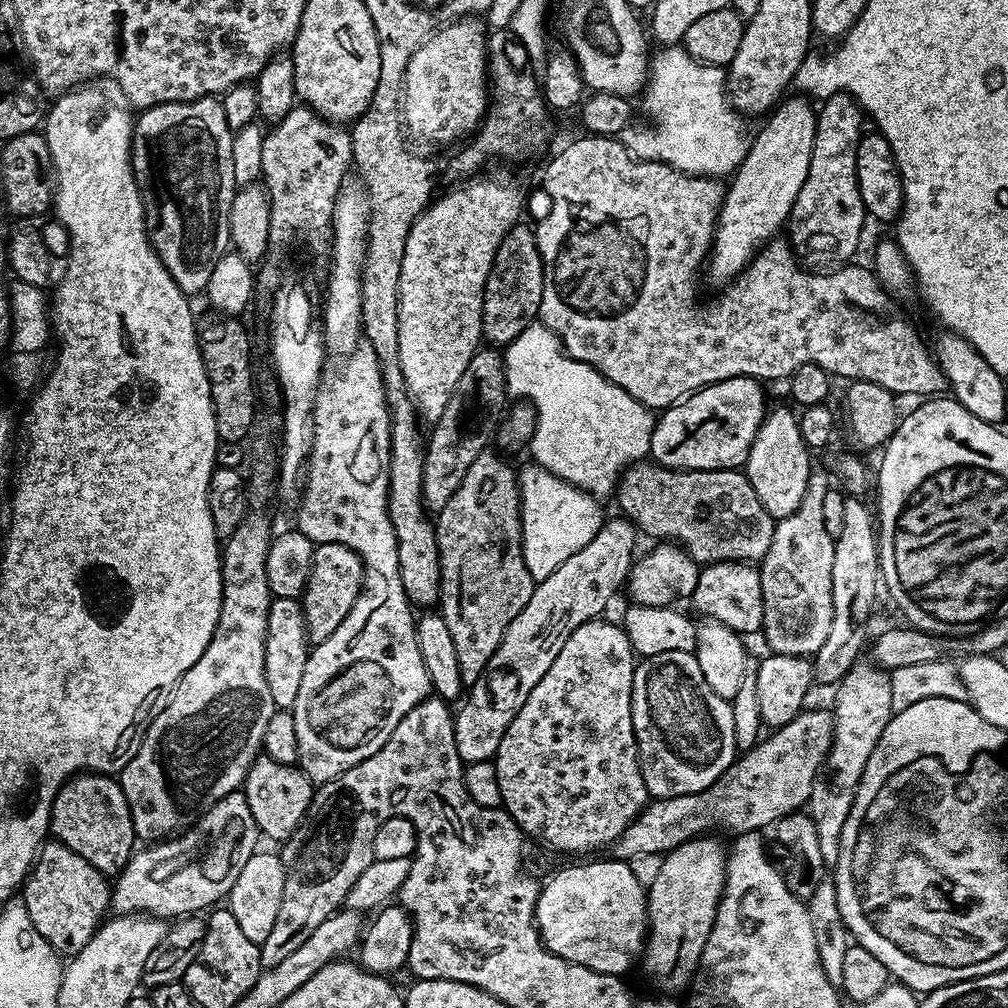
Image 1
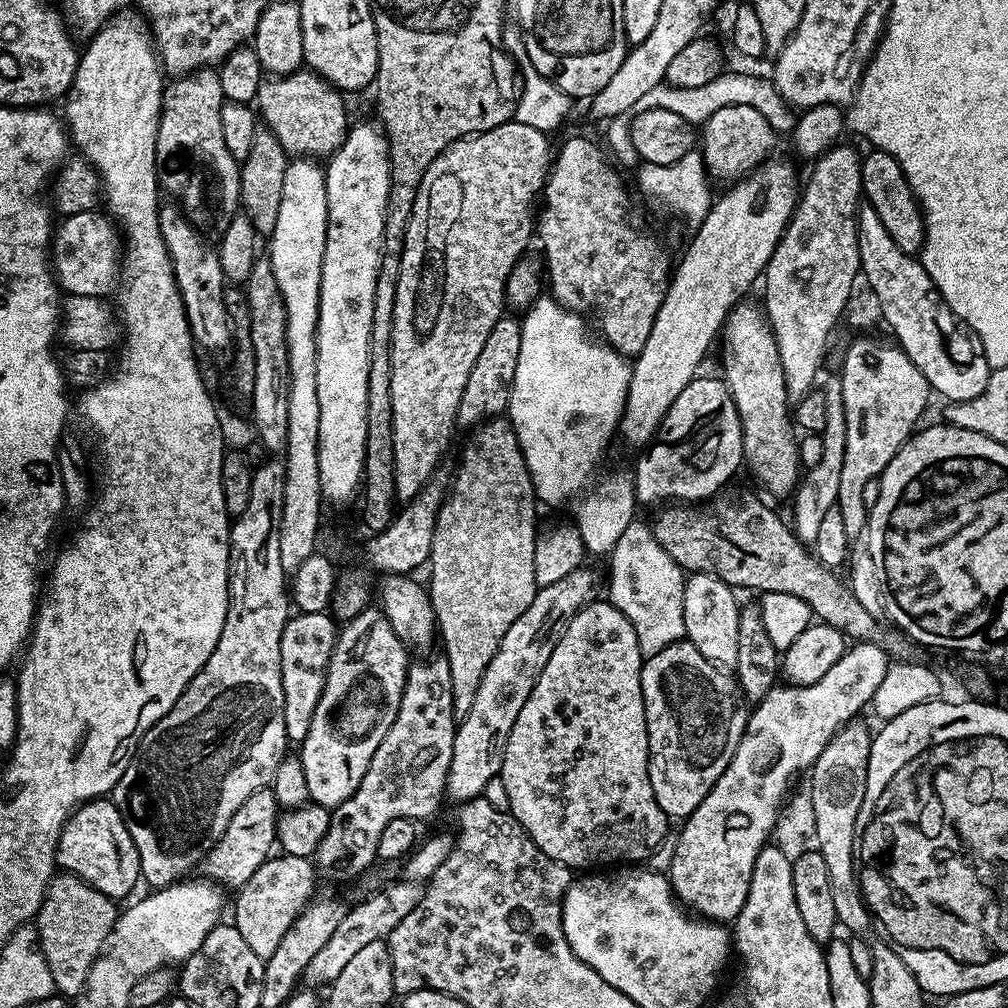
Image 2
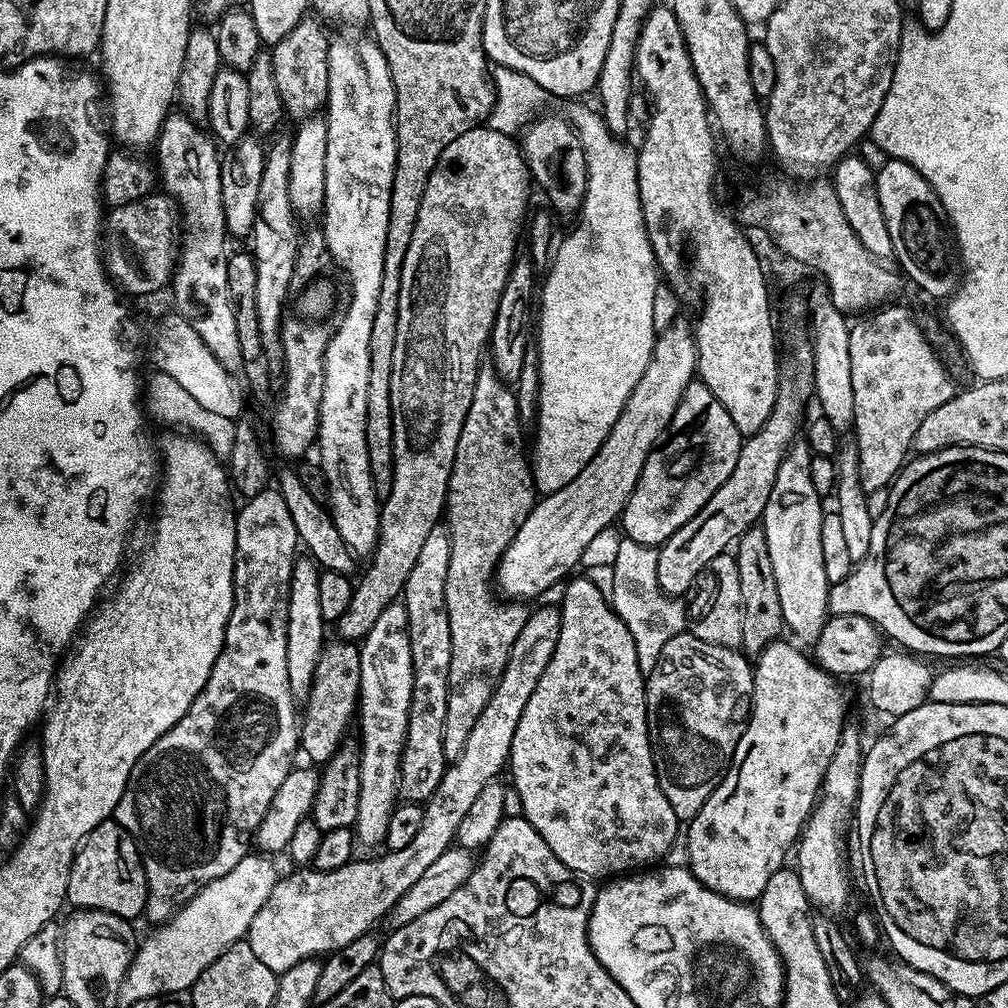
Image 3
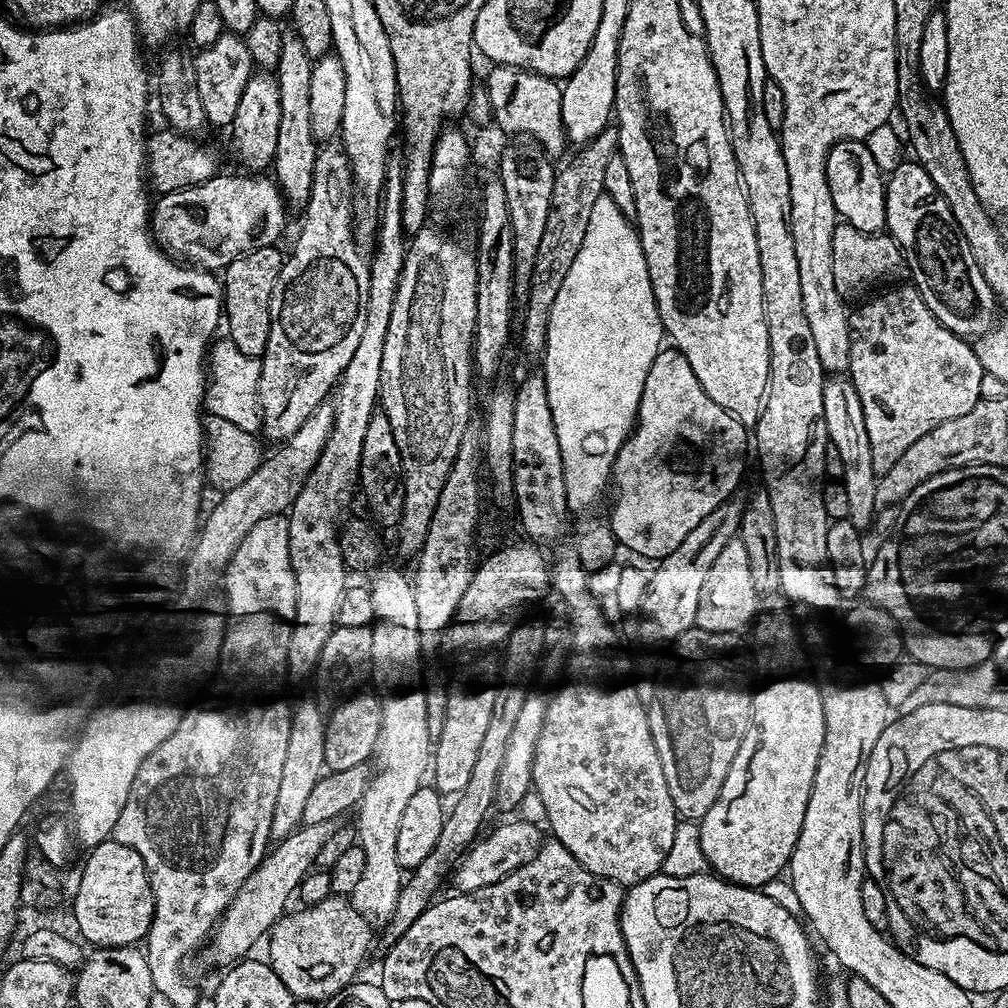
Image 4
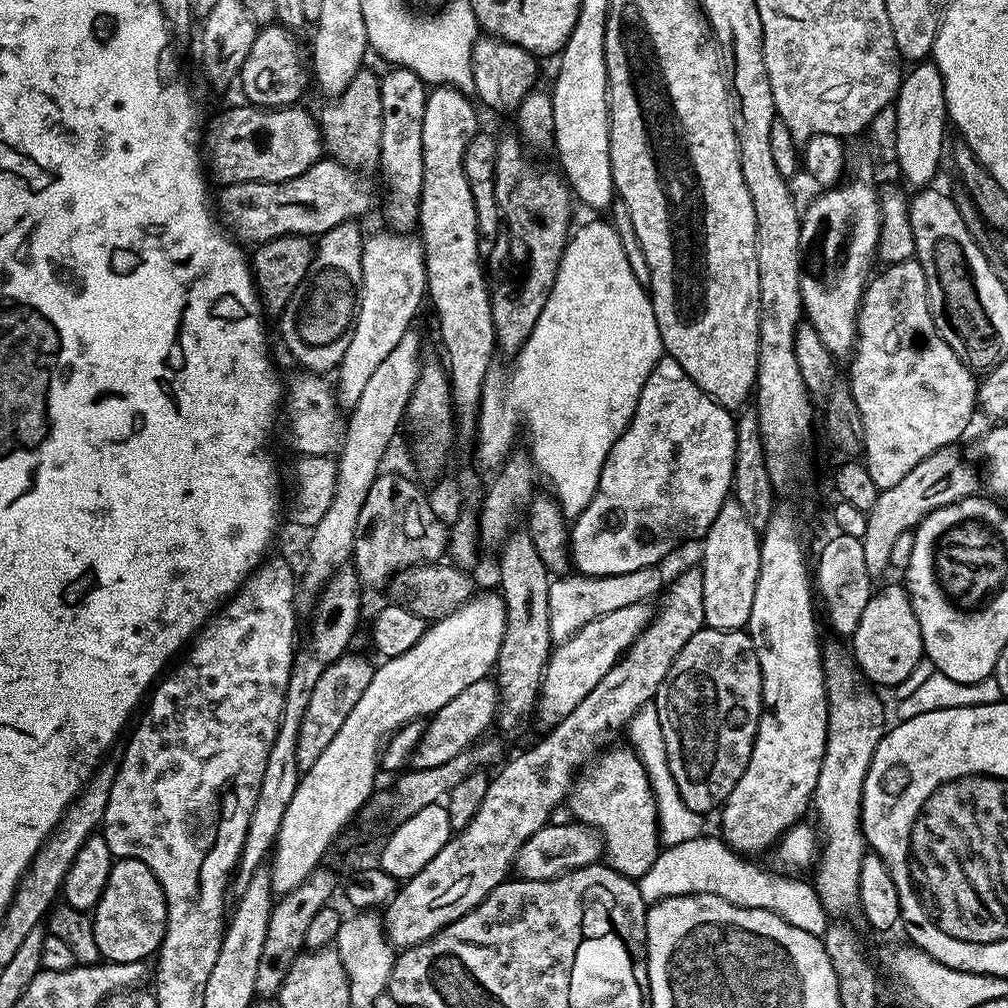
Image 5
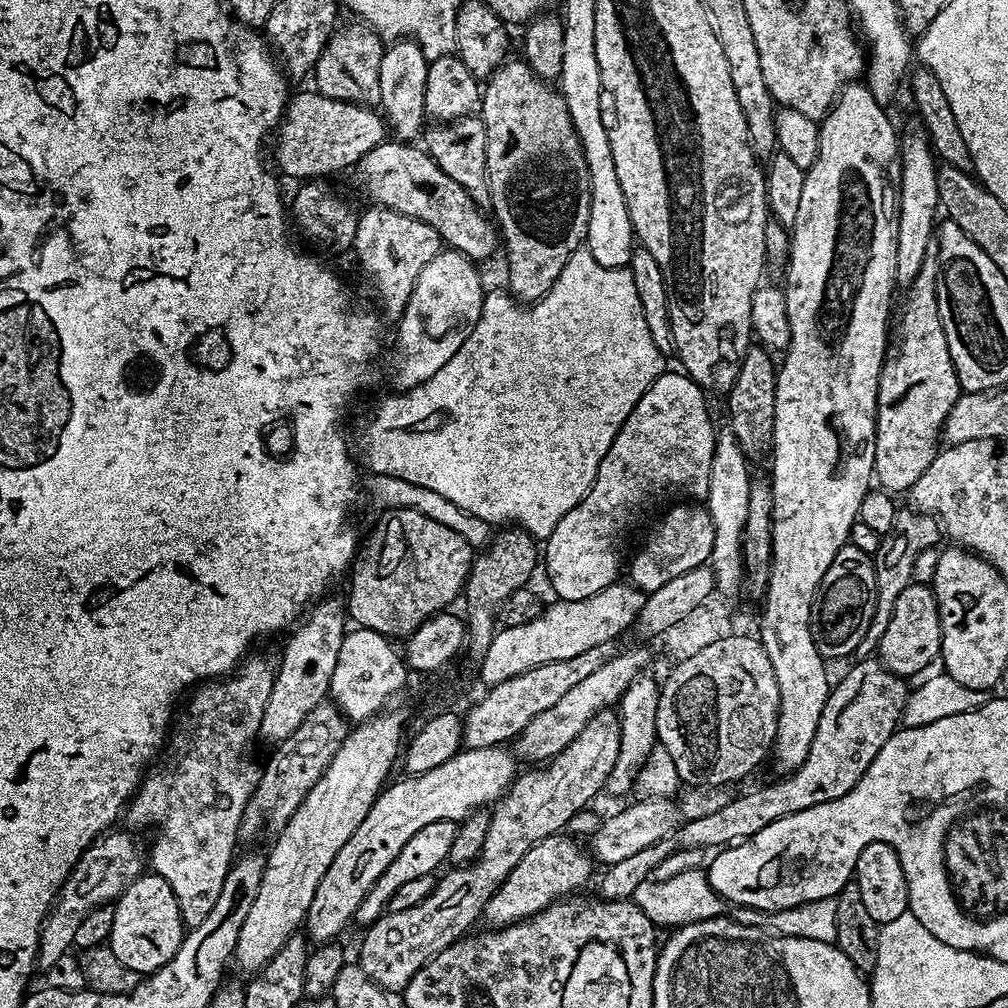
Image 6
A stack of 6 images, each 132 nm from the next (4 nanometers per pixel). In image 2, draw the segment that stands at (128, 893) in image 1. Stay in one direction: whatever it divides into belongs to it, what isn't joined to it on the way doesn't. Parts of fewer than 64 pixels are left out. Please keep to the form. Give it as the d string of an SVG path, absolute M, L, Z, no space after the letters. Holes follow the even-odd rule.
M271 787L254 790L254 794L250 794L250 798L242 802L242 806L238 806L234 818L230 818L226 834L222 834L219 842L204 857L203 875L225 889L239 890L248 881L250 874L254 874L254 870L258 870L258 866L262 866L262 862L266 862L273 855L276 844L276 821L281 815L282 807Z

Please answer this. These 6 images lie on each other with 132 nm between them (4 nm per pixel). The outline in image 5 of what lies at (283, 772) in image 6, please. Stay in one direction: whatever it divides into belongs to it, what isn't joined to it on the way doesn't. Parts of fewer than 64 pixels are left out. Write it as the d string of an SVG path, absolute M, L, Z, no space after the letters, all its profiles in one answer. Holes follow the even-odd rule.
M342 655L330 666L326 666L326 670L322 670L322 678L318 678L314 691L310 693L310 703L306 706L306 714L302 714L302 726L298 730L296 758L298 766L302 770L306 770L310 766L314 766L314 762L318 762L322 750L326 750L326 746L330 746L334 734L338 734L342 722L346 722L350 710L354 710L358 698L362 698L362 690L366 690L366 686L370 686L370 678L374 671L373 661L352 655Z

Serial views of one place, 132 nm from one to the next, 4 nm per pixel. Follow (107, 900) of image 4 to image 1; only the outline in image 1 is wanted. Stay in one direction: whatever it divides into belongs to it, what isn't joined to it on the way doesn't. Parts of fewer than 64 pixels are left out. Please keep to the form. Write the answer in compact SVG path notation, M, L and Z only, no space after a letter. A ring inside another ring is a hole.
M98 772L77 774L64 781L52 803L50 832L59 843L74 850L74 854L82 854L90 866L109 878L123 868L134 851L132 843L138 840L119 779Z

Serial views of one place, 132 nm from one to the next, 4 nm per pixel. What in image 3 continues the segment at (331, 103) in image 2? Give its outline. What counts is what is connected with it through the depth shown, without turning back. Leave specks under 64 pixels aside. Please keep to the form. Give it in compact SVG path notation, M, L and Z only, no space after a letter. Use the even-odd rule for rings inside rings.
M305 14L296 23L294 30L282 38L282 42L271 45L270 55L274 66L274 82L278 82L278 94L284 104L284 111L289 117L293 116L296 122L317 115L328 103L328 45L330 36L324 33L325 25L315 15Z

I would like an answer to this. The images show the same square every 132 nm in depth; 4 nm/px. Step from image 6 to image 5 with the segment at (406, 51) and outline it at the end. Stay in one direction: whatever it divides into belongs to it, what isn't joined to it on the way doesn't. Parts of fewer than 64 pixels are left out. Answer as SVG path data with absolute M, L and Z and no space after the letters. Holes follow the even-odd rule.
M389 67L388 73L380 76L380 93L382 94L382 146L380 147L380 163L378 172L384 175L384 188L388 193L384 196L384 220L393 232L411 233L417 227L420 218L420 195L422 194L422 118L426 118L426 102L428 101L429 89L426 83L416 73L401 67Z

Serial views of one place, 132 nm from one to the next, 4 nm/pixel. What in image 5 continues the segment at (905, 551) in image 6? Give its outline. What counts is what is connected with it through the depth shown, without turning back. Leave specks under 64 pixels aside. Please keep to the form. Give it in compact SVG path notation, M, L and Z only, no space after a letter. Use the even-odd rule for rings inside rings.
M953 446L930 454L918 466L914 466L914 470L910 470L910 474L906 474L898 486L890 486L881 491L878 502L868 512L863 539L866 570L873 578L880 578L887 570L888 563L896 552L896 543L916 529L935 508L952 504L961 496L970 496L977 491L976 476L964 465L958 449L959 447Z

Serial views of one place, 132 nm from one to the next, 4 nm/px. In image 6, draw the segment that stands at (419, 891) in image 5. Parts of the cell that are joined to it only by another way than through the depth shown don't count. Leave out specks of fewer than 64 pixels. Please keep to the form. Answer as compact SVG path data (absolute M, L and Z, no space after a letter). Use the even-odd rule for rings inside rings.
M611 711L599 712L592 721L553 758L547 766L532 766L529 772L521 771L508 791L496 801L491 809L490 831L486 834L486 842L482 842L482 850L476 860L471 860L468 864L449 867L448 873L437 879L434 890L418 906L410 906L410 910L398 910L397 912L385 911L383 916L376 919L373 924L367 925L364 941L360 944L360 957L358 963L361 970L373 980L378 987L383 988L389 994L403 993L404 987L434 959L439 952L446 950L456 940L463 940L469 935L472 923L478 921L484 915L486 902L506 882L510 870L522 862L526 850L530 850L542 838L563 833L564 828L596 795L600 792L600 787L609 783L614 766L618 762L620 753L620 721Z

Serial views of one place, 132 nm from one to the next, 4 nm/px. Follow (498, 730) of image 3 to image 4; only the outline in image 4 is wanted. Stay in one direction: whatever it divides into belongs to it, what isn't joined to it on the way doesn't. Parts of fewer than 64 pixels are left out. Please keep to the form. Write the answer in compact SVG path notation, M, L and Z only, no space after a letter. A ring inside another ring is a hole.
M335 894L317 904L300 906L297 909L297 912L289 911L281 916L272 927L266 940L266 945L268 944L266 960L272 965L278 978L286 982L286 990L290 990L296 1000L323 1002L357 979L356 971L359 970L360 963L368 952L368 943L372 940L371 930L373 929L357 908L353 908L347 899Z

